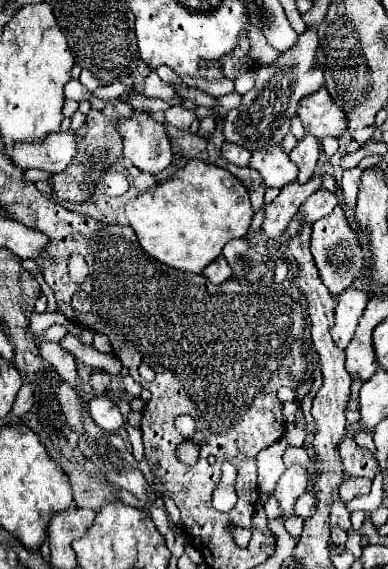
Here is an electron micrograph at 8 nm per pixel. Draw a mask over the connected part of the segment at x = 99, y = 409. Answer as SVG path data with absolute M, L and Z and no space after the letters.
M107 396L93 398L89 402L89 414L95 420L95 424L107 432L117 432L123 426L123 416L119 408Z

